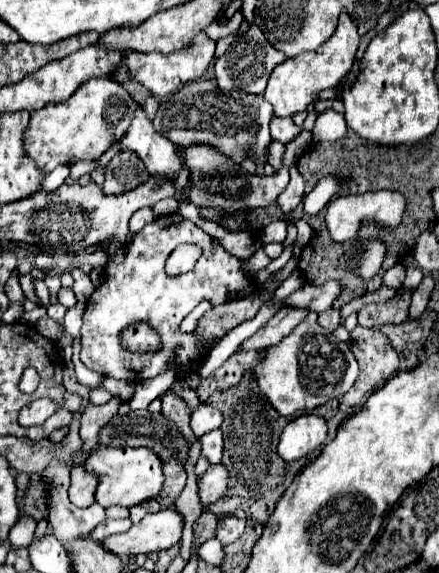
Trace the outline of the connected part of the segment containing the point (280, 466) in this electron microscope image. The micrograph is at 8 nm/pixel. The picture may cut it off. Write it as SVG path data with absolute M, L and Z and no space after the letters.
M247 369L243 373L243 379L229 387L227 391L217 391L207 399L209 405L215 405L223 413L223 467L229 471L229 485L223 497L245 497L245 499L257 499L265 491L275 489L285 479L285 461L277 455L277 443L283 427L289 423L287 417L281 417L267 399L259 393L255 373Z

